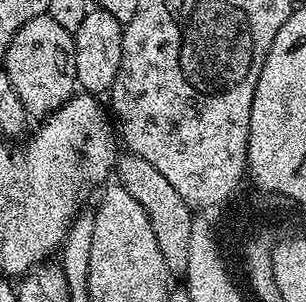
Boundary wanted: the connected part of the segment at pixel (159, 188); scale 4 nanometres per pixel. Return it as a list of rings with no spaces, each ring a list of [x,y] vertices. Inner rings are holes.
[[[126,152],[118,159],[114,169],[117,183],[147,211],[158,248],[162,251],[163,262],[172,274],[182,274],[189,264],[190,231],[193,209],[179,197],[174,186],[150,162]]]

